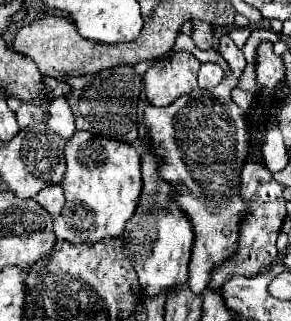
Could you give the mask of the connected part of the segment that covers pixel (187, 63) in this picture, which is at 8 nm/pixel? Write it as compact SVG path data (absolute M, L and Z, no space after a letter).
M179 52L167 62L153 64L145 74L145 92L147 100L153 106L169 106L179 96L197 88L197 70L201 62L187 54Z

